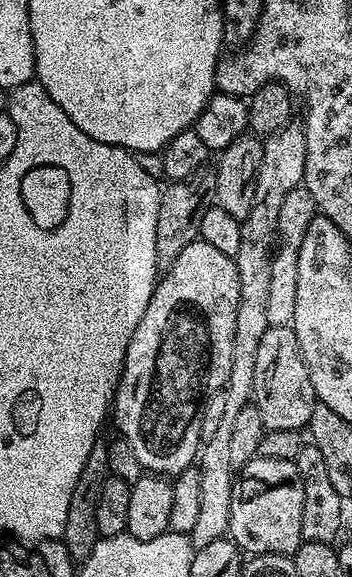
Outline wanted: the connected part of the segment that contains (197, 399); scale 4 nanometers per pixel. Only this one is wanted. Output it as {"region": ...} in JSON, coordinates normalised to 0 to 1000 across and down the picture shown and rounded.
{"region":[[[563,412],[554,421],[534,425],[511,437],[511,445],[489,452],[483,463],[469,464],[466,475],[438,492],[438,506],[420,522],[420,536],[409,536],[409,549],[398,549],[398,563],[386,563],[386,577],[375,581],[375,591],[364,601],[358,624],[347,634],[347,652],[335,662],[335,674],[324,679],[324,697],[318,700],[318,733],[335,738],[332,752],[375,771],[398,806],[426,820],[463,827],[503,827],[514,816],[526,816],[565,794],[568,769],[577,766],[574,750],[574,709],[599,697],[597,690],[608,683],[628,679],[648,660],[648,646],[659,640],[659,598],[665,596],[665,579],[670,577],[670,529],[682,522],[682,480],[665,458],[662,447],[625,432],[611,432],[591,425],[574,412]]]}

